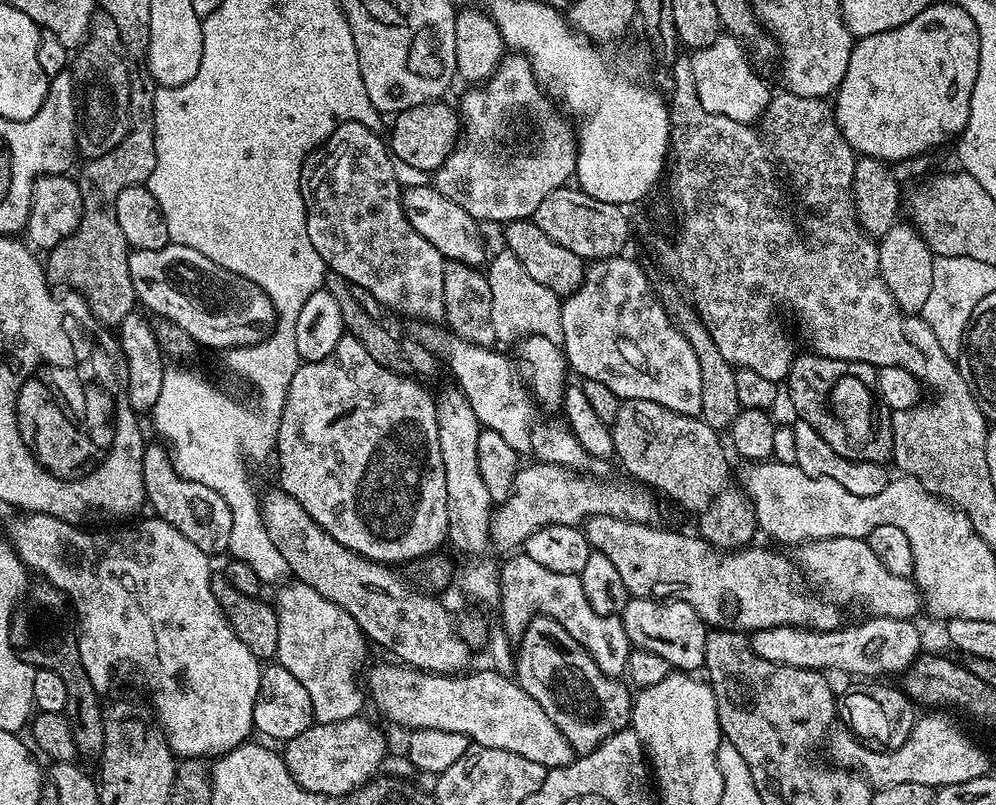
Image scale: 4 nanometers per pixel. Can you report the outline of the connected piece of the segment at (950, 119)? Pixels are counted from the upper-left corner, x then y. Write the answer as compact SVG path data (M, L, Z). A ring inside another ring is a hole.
M934 2L922 14L914 14L910 22L898 26L894 30L882 30L878 34L861 36L853 43L850 54L850 66L846 66L846 78L842 78L840 87L834 93L834 111L836 124L842 130L846 142L850 142L852 151L860 156L872 156L876 160L885 162L899 162L911 156L923 156L931 153L931 148L944 144L947 140L955 141L964 131L968 115L970 114L970 98L974 94L974 82L978 78L978 62L980 61L980 39L978 30L974 26L974 18L966 14L964 8L959 8L955 2L940 4Z

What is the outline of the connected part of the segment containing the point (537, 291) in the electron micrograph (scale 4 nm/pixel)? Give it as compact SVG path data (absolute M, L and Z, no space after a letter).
M500 250L496 257L489 259L486 264L486 275L490 282L490 322L494 322L494 334L502 345L512 344L524 339L526 336L545 336L550 340L559 341L562 330L562 314L560 306L561 297L554 294L554 290L546 290L546 286L534 282L526 270L522 270L522 262L514 258L514 254L507 250Z

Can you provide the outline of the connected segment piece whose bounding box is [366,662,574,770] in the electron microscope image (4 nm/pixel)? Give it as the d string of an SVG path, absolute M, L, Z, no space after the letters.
M400 662L391 663L376 664L369 670L366 692L371 703L372 700L376 703L377 710L386 719L401 724L404 730L425 728L462 734L473 745L494 750L510 750L510 754L522 754L522 758L530 758L530 762L538 762L538 766L549 770L572 763L574 753L562 730L558 730L558 726L554 726L550 718L546 718L538 702L534 702L534 698L530 698L530 694L526 694L526 690L522 690L512 676L503 676L501 672L491 670L469 671L467 674L437 674L409 668Z

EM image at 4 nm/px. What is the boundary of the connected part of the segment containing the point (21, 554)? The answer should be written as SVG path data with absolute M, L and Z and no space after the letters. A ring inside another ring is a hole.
M30 512L17 516L20 517L9 526L8 533L6 533L7 539L12 545L12 551L15 552L16 557L20 559L20 563L29 573L35 574L36 571L40 571L44 575L41 577L47 583L52 584L68 597L75 623L78 625L76 645L80 651L82 666L86 666L86 674L90 674L90 682L97 692L107 693L107 688L115 686L116 679L128 680L131 678L132 672L137 672L144 679L144 684L148 687L149 694L152 695L152 708L156 711L157 718L155 717L155 719L158 721L160 731L164 733L164 739L172 747L173 753L180 758L223 756L224 753L245 743L251 737L248 735L253 735L254 702L258 698L262 664L258 657L248 649L246 642L242 642L242 638L238 638L236 631L228 625L228 620L222 614L222 610L214 598L212 589L214 569L208 565L209 553L198 550L198 546L194 546L194 542L190 542L190 538L186 538L181 532L174 530L174 526L170 526L165 520L159 518L137 519L132 522L137 522L137 524L132 524L129 528L112 526L109 527L112 528L109 532L87 532L89 530L87 527L67 524L65 520L59 520L41 512Z

